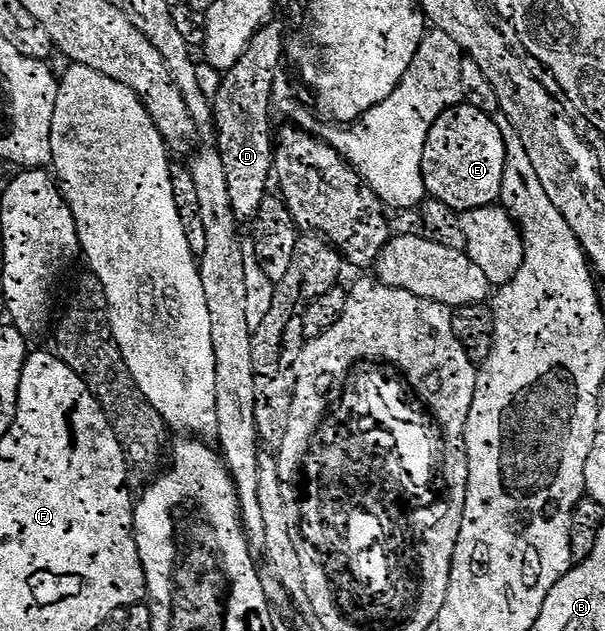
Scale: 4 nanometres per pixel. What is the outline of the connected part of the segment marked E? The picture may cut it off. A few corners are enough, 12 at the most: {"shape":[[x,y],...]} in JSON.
{"shape":[[458,104],[423,148],[428,197],[454,212],[500,199],[497,118]]}

